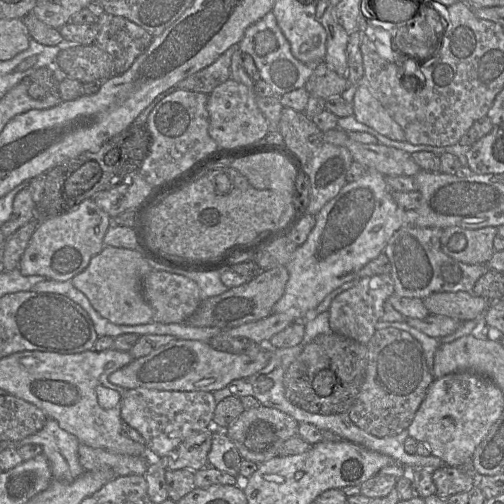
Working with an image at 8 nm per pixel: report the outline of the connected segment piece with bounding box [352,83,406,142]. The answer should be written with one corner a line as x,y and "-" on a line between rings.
360,83
355,87
352,106
353,116
358,122
392,140
400,142
406,140
401,127
372,95
365,83

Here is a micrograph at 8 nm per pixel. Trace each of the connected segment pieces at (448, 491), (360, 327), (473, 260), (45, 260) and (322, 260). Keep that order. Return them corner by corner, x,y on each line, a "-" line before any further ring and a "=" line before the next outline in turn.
444,465
432,472
436,486
435,495
447,498
452,495
467,492
474,487
474,479
460,467
=
381,274
356,279
351,288
333,299
327,310
332,332
367,345
376,331
376,324
381,321
385,302
394,294
394,284
390,275
=
458,226
443,229
440,244
442,250
453,259
468,265
486,265
493,256
497,227
471,230
=
93,199
82,201
66,214
43,219
25,249
18,269
23,276
43,276
46,280
69,281
81,273
92,257
104,248
104,236
111,226
111,217
=
366,169
357,180
347,182
315,217
316,224
307,240
297,247
293,257
286,265
289,279
283,296
272,309
272,313
285,313
296,321
305,321
310,318
313,310
327,295
344,283
353,281
360,269
383,253
396,231
411,224
410,214
395,202
385,182
385,176
371,169

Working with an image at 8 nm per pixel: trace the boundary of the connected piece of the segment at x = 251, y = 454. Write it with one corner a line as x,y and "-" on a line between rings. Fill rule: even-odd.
259,406
247,409
225,430
244,460
260,464
278,456
285,441
298,435
299,422
288,414
274,408

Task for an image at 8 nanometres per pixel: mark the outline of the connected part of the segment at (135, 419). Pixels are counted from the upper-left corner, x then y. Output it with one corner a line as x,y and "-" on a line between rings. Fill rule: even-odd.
135,388
125,392
121,419
142,435
149,456
160,460
173,452
186,438
212,429
216,404
212,392

